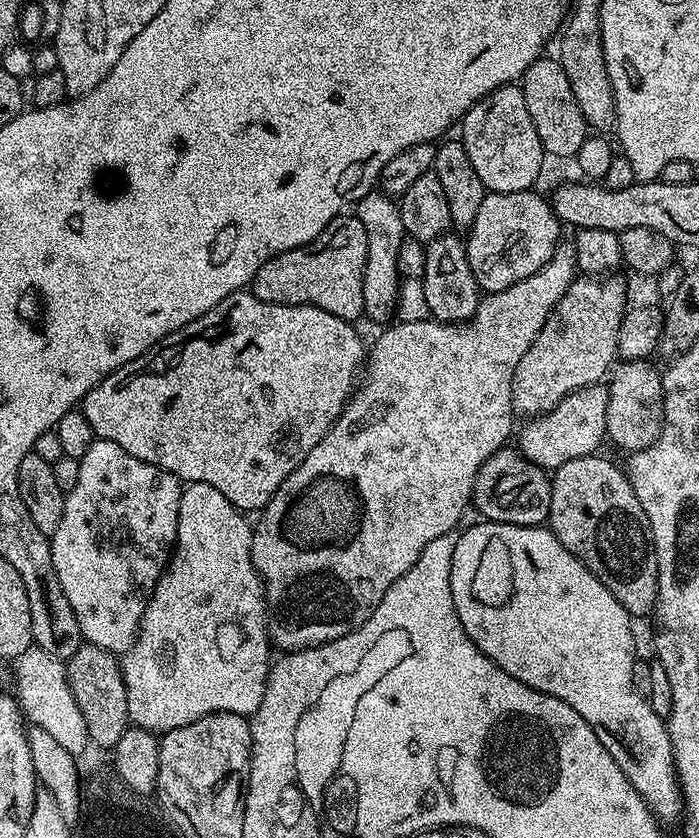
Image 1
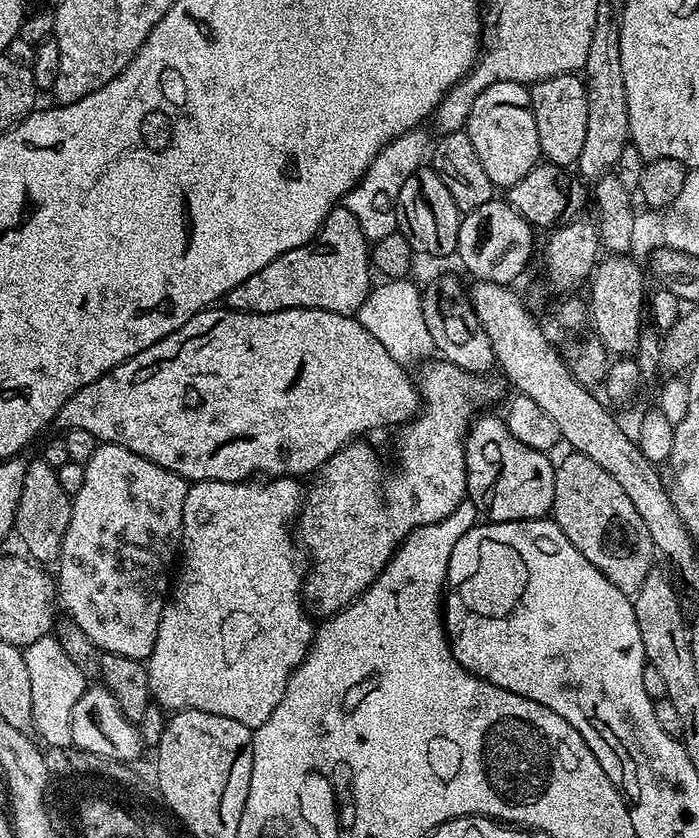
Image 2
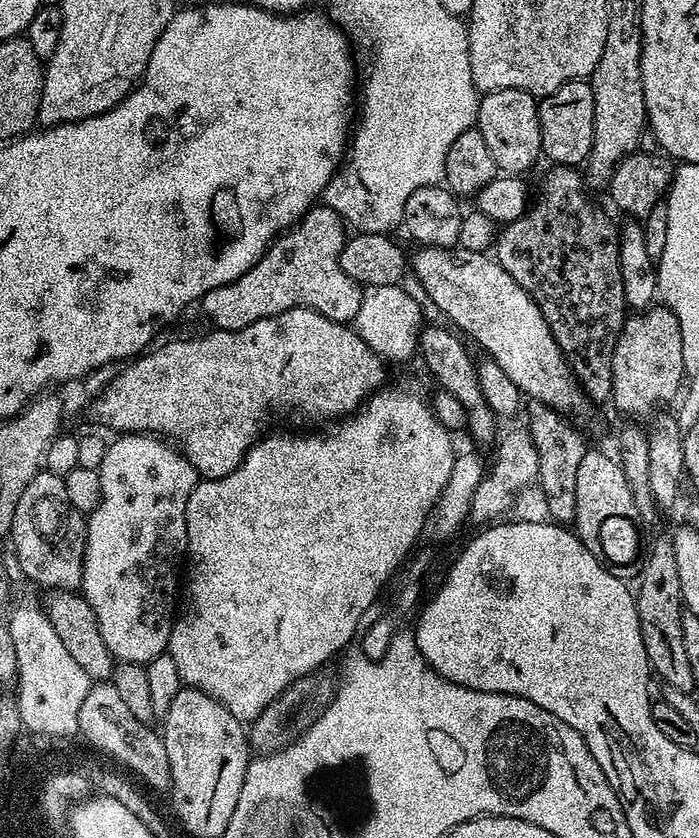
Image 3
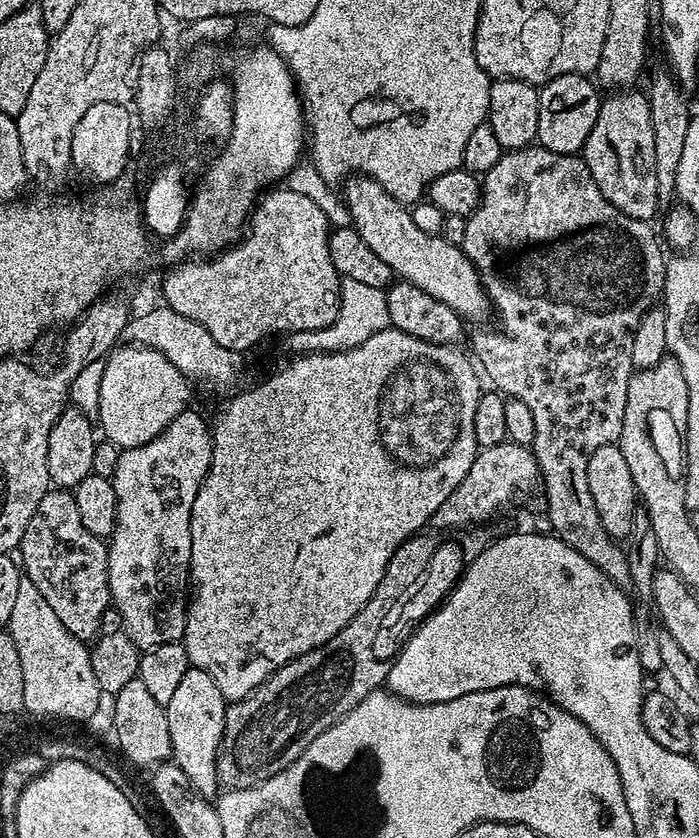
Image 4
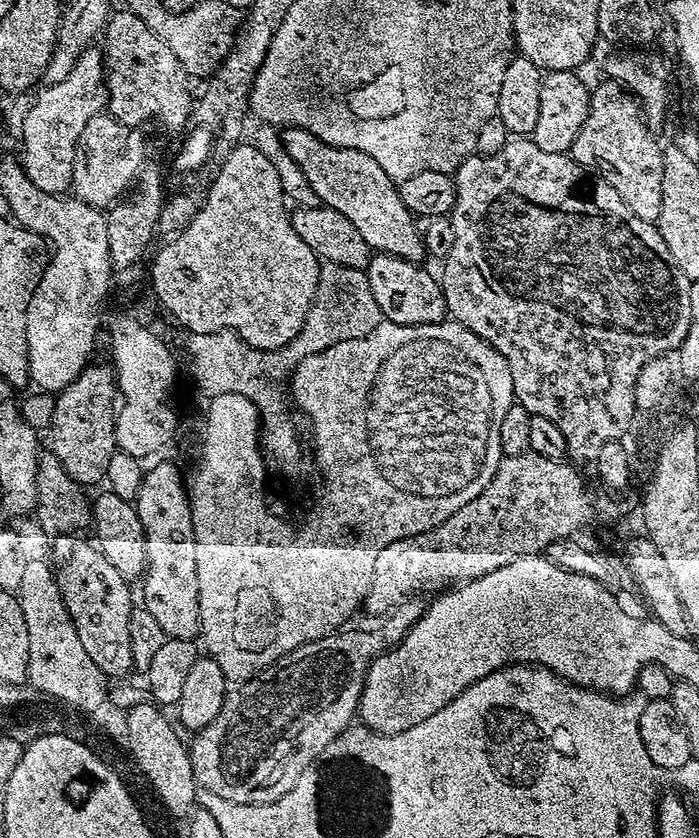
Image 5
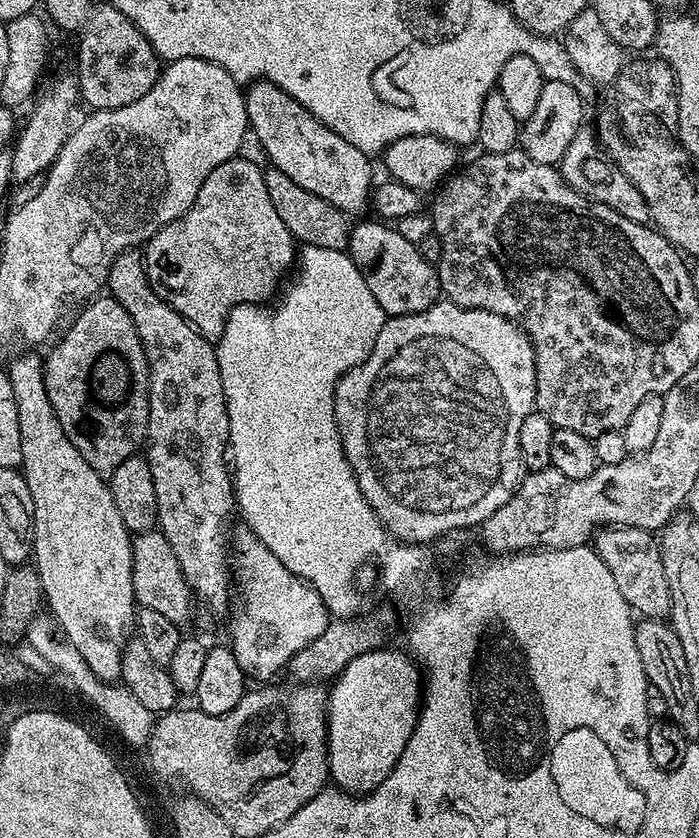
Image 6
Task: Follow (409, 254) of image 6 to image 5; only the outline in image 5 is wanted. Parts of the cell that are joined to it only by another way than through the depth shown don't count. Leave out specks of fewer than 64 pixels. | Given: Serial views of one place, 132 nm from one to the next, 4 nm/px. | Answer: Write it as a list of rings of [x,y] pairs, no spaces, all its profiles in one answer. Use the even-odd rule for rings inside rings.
[[[388,252],[373,255],[366,271],[370,294],[374,294],[374,302],[378,302],[383,319],[395,324],[439,324],[448,316],[441,281],[437,277],[435,280],[426,269],[420,267],[424,266],[412,260],[402,260]]]

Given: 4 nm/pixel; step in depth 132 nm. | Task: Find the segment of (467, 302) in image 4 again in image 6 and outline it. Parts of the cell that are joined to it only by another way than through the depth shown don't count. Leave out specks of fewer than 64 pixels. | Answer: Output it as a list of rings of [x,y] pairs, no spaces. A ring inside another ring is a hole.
[[[257,80],[247,85],[244,92],[244,101],[246,102],[246,114],[248,115],[248,126],[251,135],[256,135],[256,140],[260,143],[260,148],[269,156],[271,167],[282,170],[286,178],[293,182],[298,182],[302,190],[310,190],[310,194],[318,194],[326,202],[330,202],[334,207],[340,209],[345,214],[360,212],[363,208],[367,209],[370,204],[370,197],[374,187],[372,180],[372,164],[369,153],[358,150],[358,146],[350,146],[346,138],[334,134],[330,126],[318,122],[306,106],[302,106],[286,90],[274,86],[269,80]]]

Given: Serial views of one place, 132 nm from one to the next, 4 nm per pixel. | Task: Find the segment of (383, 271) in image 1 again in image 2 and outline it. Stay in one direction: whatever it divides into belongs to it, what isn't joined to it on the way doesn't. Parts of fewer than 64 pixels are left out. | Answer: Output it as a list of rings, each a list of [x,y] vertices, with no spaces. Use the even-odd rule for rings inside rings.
[[[420,130],[407,132],[397,140],[387,144],[374,158],[374,162],[366,170],[362,179],[344,195],[343,207],[358,218],[358,226],[362,226],[362,232],[369,243],[376,243],[394,231],[396,226],[396,199],[406,182],[408,175],[416,171],[420,156],[420,147],[424,144],[424,136]]]

